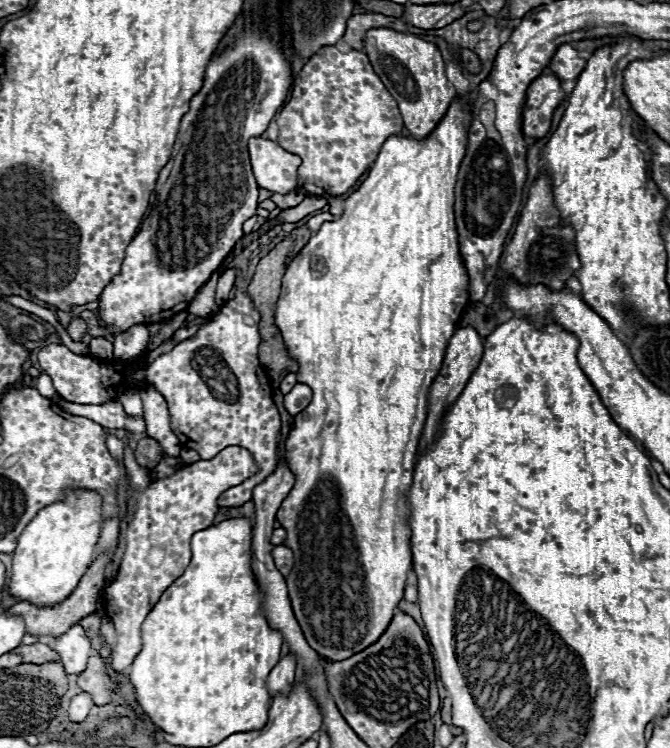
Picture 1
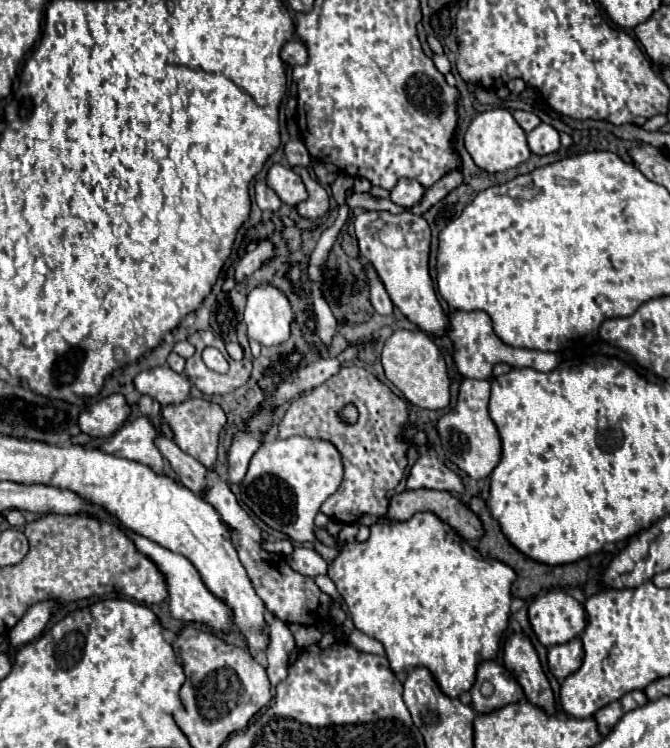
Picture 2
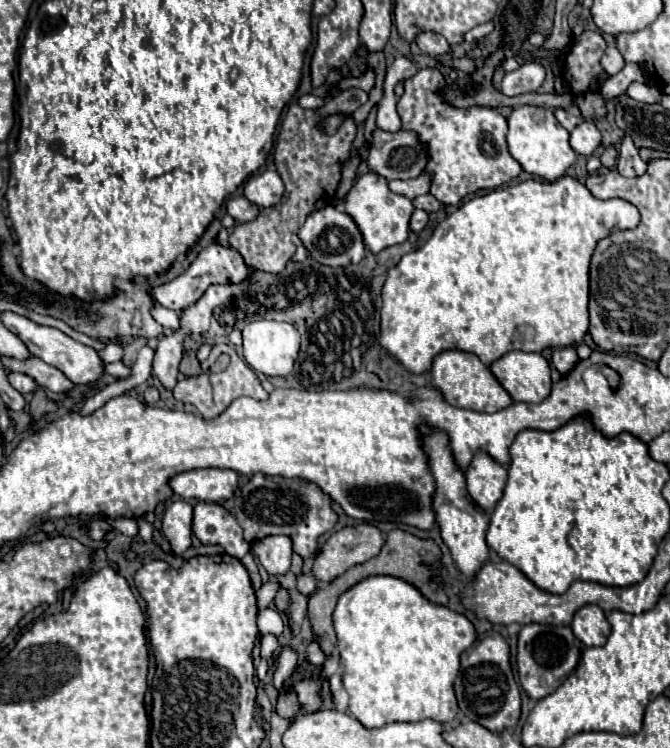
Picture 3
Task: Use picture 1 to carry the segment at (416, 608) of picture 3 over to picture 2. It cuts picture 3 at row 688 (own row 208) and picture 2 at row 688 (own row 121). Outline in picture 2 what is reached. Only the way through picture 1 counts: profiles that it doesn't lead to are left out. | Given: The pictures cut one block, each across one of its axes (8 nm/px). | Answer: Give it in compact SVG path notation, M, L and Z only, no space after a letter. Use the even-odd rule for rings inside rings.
M420 512L420 514L414 514L408 522L392 522L392 524L384 524L384 522L376 522L372 524L370 528L370 538L366 542L360 542L356 538L358 534L358 524L344 524L340 534L336 536L336 542L338 544L344 544L340 554L328 562L328 576L330 580L336 584L338 592L342 594L346 606L348 606L348 612L352 616L352 622L354 626L364 632L366 636L370 638L376 638L378 642L384 644L384 650L386 650L386 656L390 660L390 668L392 672L400 672L400 670L406 670L406 668L416 668L416 666L426 666L434 678L438 680L438 686L440 690L446 694L446 696L460 696L460 692L466 692L472 688L474 680L476 680L476 668L480 662L486 662L486 660L492 660L498 650L500 650L500 638L504 634L504 630L508 628L508 618L510 618L510 602L512 602L512 582L516 580L516 572L500 562L500 560L494 560L494 558L484 558L480 556L480 552L476 548L472 548L468 542L464 542L464 538L460 534L452 534L452 530L448 530L448 526L444 526L444 522L440 522L440 518L436 518L436 514L428 514L428 512Z

